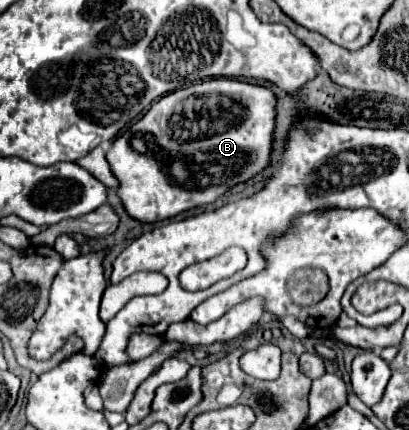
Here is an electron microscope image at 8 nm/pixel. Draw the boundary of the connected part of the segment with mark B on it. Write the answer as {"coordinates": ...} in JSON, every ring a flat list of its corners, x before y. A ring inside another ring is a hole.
{"coordinates":[[210,79,188,89,178,89,150,107,150,111,122,133,106,153,112,173,120,181,118,197,130,217,156,223,200,205,210,205,238,183,250,181,270,165,276,127,276,95,272,89,238,79],[202,151,202,175,188,171,188,157]]}

